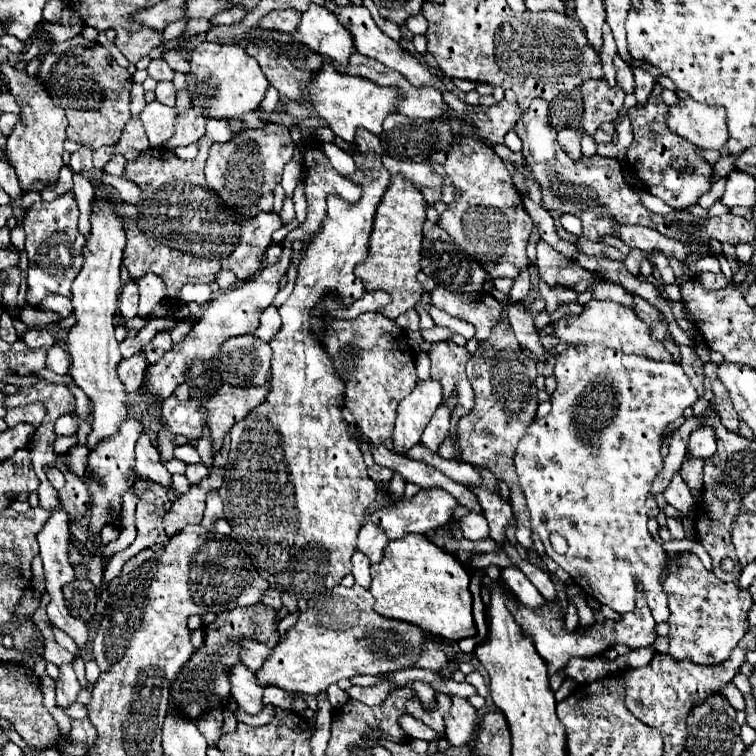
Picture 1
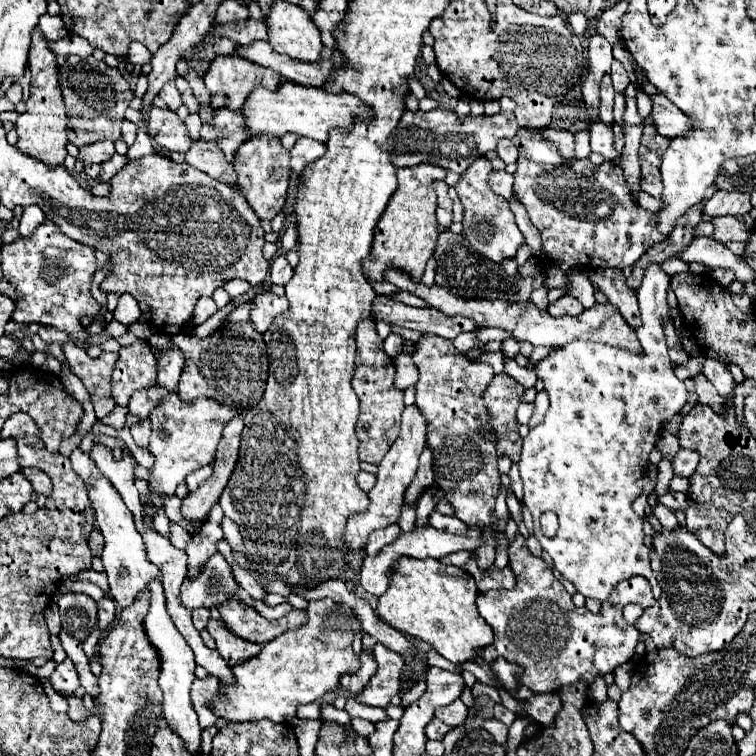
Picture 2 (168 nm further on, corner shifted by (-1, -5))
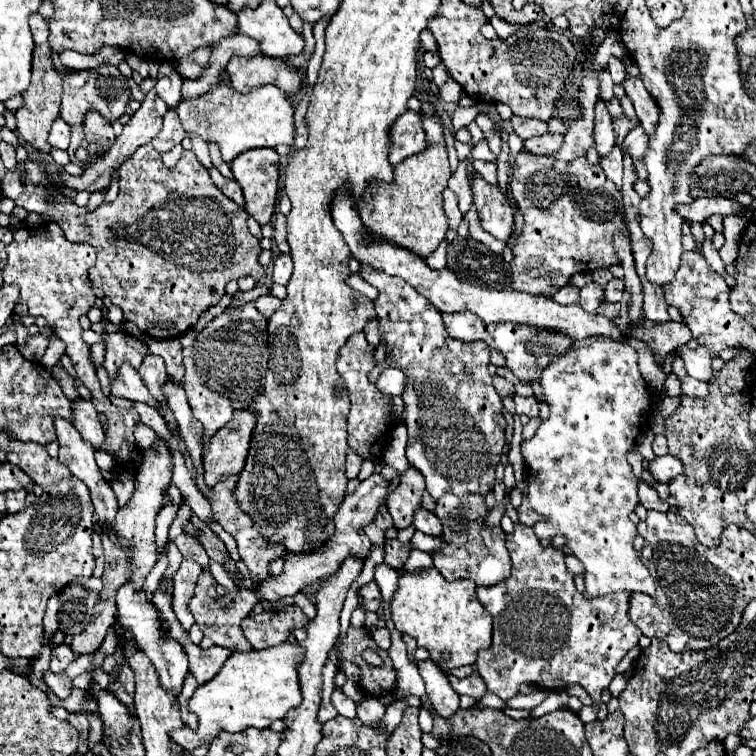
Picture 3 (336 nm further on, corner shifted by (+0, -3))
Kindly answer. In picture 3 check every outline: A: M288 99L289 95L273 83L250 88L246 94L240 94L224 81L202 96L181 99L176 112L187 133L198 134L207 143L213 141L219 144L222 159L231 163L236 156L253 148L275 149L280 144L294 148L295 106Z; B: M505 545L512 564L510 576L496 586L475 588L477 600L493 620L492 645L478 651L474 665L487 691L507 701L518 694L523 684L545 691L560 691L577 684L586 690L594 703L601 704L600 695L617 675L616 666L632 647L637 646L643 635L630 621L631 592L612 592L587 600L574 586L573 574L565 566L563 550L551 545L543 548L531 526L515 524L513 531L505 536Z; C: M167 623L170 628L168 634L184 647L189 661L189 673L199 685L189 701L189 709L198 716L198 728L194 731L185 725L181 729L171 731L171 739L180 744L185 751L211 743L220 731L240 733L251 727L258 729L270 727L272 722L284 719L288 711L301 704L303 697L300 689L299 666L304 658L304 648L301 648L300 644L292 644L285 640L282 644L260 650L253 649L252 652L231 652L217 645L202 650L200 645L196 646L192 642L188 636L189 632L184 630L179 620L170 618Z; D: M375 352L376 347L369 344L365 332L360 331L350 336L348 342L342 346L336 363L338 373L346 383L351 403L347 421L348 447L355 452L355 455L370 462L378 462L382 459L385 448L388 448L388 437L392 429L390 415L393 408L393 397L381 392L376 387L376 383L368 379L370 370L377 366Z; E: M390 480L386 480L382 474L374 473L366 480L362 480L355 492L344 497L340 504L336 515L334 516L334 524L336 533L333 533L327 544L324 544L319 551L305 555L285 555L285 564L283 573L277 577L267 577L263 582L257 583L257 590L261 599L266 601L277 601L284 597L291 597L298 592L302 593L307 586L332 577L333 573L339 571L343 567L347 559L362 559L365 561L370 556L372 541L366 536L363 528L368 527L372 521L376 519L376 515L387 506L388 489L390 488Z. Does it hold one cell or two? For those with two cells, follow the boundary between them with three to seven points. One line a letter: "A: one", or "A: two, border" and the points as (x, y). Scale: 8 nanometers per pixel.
A: one
B: one
C: two, border (231, 652), (216, 673), (207, 682), (199, 685)
D: one
E: one

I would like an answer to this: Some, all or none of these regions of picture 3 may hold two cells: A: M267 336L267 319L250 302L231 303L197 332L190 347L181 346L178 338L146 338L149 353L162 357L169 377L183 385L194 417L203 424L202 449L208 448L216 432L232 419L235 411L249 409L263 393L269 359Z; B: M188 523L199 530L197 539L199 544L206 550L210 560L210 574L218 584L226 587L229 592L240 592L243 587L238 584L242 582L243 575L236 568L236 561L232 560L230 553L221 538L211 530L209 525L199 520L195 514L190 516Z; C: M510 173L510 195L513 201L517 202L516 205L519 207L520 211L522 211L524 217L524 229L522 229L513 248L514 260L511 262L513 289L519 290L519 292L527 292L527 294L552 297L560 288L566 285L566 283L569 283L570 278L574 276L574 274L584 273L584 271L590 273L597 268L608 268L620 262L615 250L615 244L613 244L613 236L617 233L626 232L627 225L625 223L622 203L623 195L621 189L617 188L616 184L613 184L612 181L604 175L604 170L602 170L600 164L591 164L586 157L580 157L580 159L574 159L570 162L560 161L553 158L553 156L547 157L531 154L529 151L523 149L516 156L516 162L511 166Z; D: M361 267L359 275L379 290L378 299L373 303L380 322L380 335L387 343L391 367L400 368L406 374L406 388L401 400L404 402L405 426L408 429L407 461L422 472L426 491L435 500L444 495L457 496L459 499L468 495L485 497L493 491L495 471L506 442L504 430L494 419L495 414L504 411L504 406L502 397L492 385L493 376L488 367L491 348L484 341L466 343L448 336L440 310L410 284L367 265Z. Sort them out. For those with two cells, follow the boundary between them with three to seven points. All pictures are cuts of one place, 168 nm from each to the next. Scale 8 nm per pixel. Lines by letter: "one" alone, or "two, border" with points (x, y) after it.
A: two, border (183, 347), (181, 350), (184, 368), (183, 384)
B: two, border (211, 559), (224, 571), (237, 584)
C: one
D: one

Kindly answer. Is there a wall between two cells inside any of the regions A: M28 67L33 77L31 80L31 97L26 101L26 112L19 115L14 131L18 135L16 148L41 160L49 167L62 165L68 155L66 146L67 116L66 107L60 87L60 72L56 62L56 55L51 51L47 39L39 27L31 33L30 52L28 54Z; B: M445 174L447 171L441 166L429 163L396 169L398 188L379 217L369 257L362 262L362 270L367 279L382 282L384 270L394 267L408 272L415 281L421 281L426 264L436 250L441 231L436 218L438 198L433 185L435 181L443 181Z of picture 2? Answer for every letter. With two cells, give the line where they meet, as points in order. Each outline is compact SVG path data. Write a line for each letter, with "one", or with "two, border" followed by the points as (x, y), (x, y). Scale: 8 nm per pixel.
A: one
B: one

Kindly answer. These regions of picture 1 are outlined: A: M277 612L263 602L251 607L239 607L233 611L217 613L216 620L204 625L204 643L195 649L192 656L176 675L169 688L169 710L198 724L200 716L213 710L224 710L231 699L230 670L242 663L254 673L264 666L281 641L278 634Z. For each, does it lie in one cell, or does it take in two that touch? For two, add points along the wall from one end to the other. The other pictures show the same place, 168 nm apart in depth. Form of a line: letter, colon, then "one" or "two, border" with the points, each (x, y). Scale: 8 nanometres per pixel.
A: two, border (272, 648), (258, 640), (247, 639), (240, 646), (239, 656), (241, 661)

